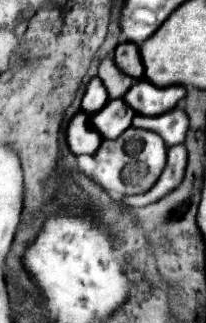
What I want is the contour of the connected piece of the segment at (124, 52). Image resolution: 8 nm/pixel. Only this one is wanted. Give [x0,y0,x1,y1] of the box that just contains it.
[115,43,143,79]

